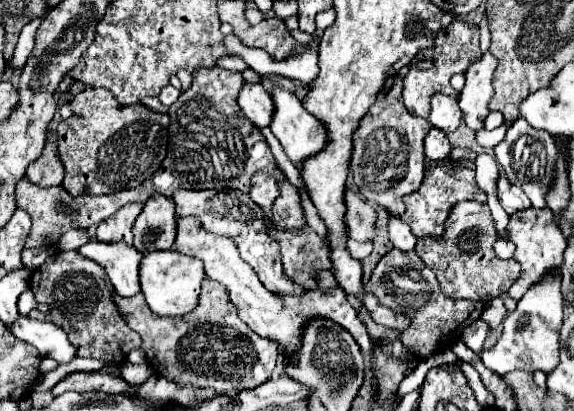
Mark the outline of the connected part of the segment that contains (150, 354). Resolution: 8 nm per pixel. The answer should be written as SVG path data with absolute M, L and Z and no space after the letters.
M211 278L203 280L197 308L179 318L155 316L143 294L123 298L113 292L113 302L127 324L141 336L141 350L147 354L147 362L159 376L171 382L213 388L219 394L239 394L263 384L273 374L279 356L277 346L249 330L249 326L239 320L235 306L229 302L227 290Z

